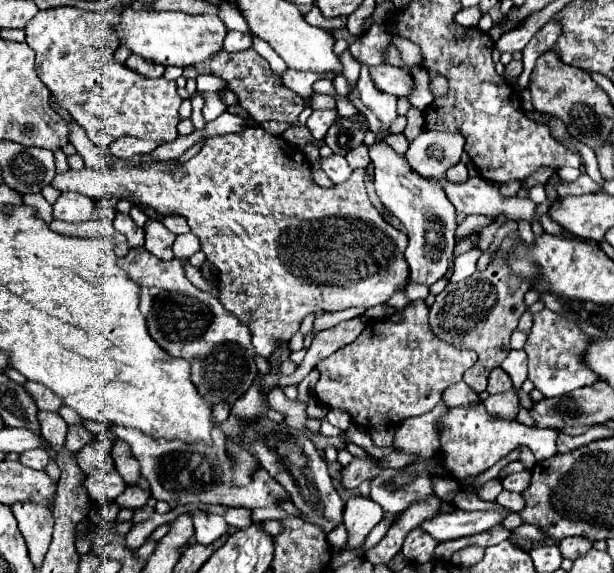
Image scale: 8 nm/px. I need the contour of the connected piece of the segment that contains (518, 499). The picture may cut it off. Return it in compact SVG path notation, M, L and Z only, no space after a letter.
M503 490L498 496L496 501L507 507L507 509L511 509L513 512L521 511L524 507L523 497L519 493L509 492L507 490Z

